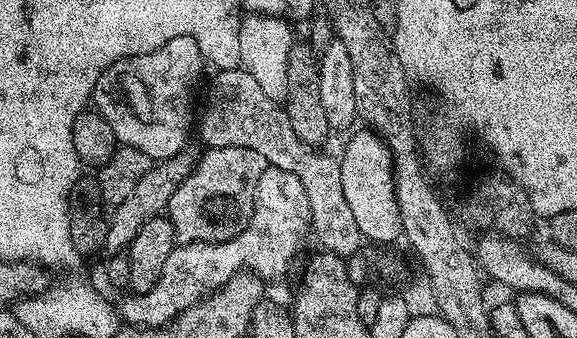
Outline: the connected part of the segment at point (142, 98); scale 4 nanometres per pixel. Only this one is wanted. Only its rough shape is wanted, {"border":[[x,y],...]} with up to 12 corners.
{"border":[[189,36],[104,68],[91,103],[123,147],[185,151],[204,52]]}

